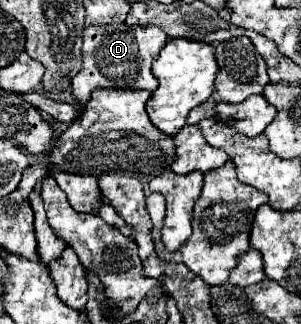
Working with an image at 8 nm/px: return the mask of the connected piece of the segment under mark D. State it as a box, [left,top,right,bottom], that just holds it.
[71,26,167,108]

